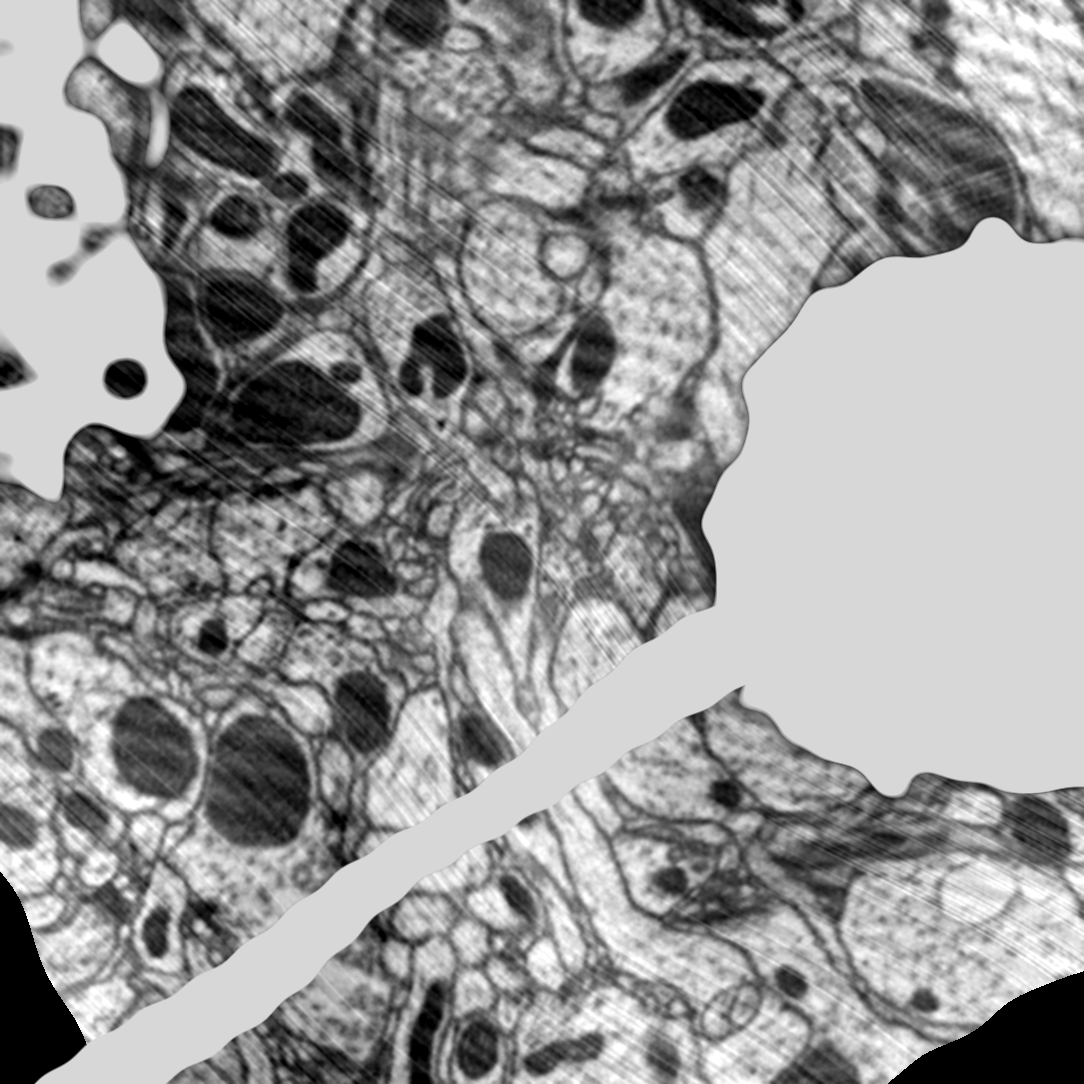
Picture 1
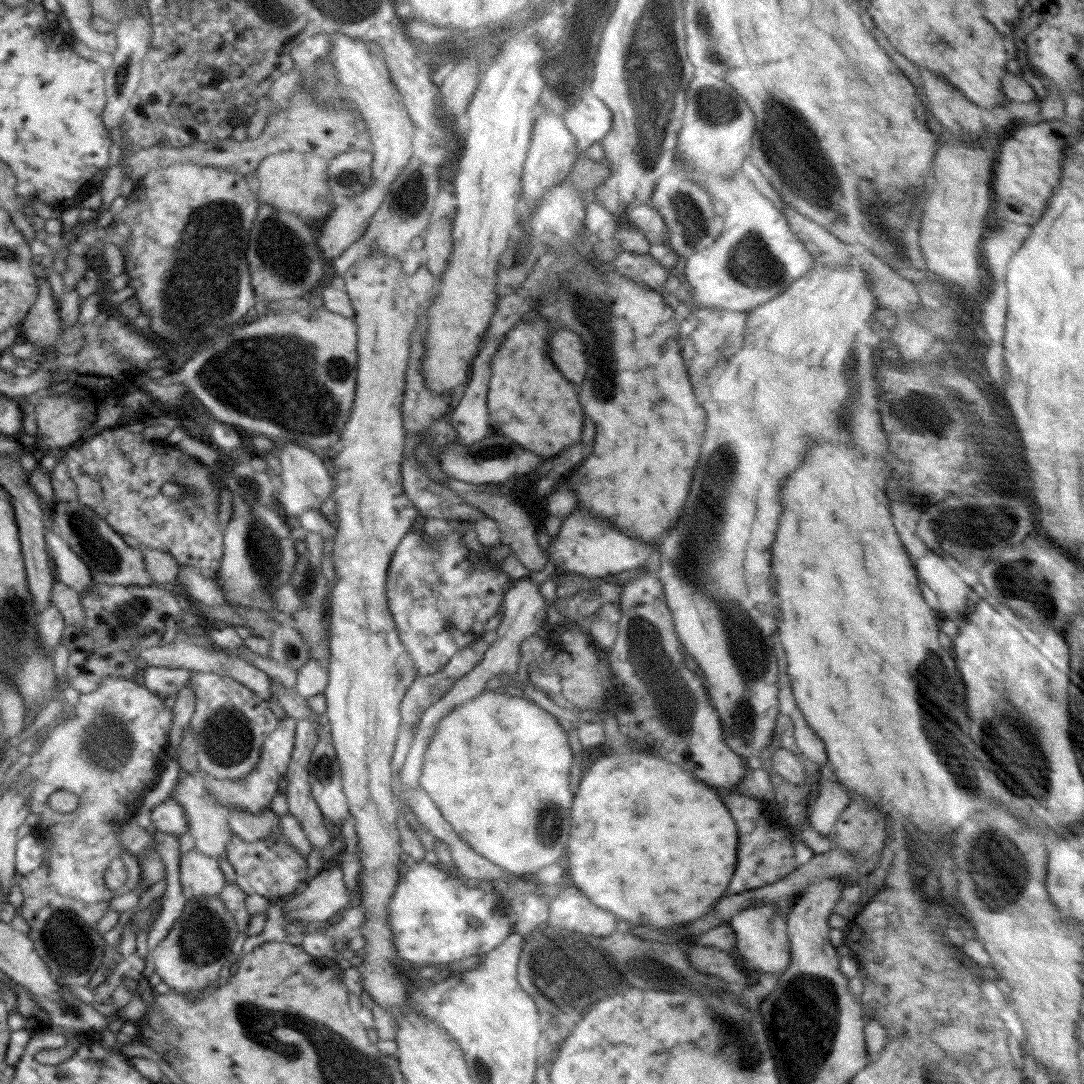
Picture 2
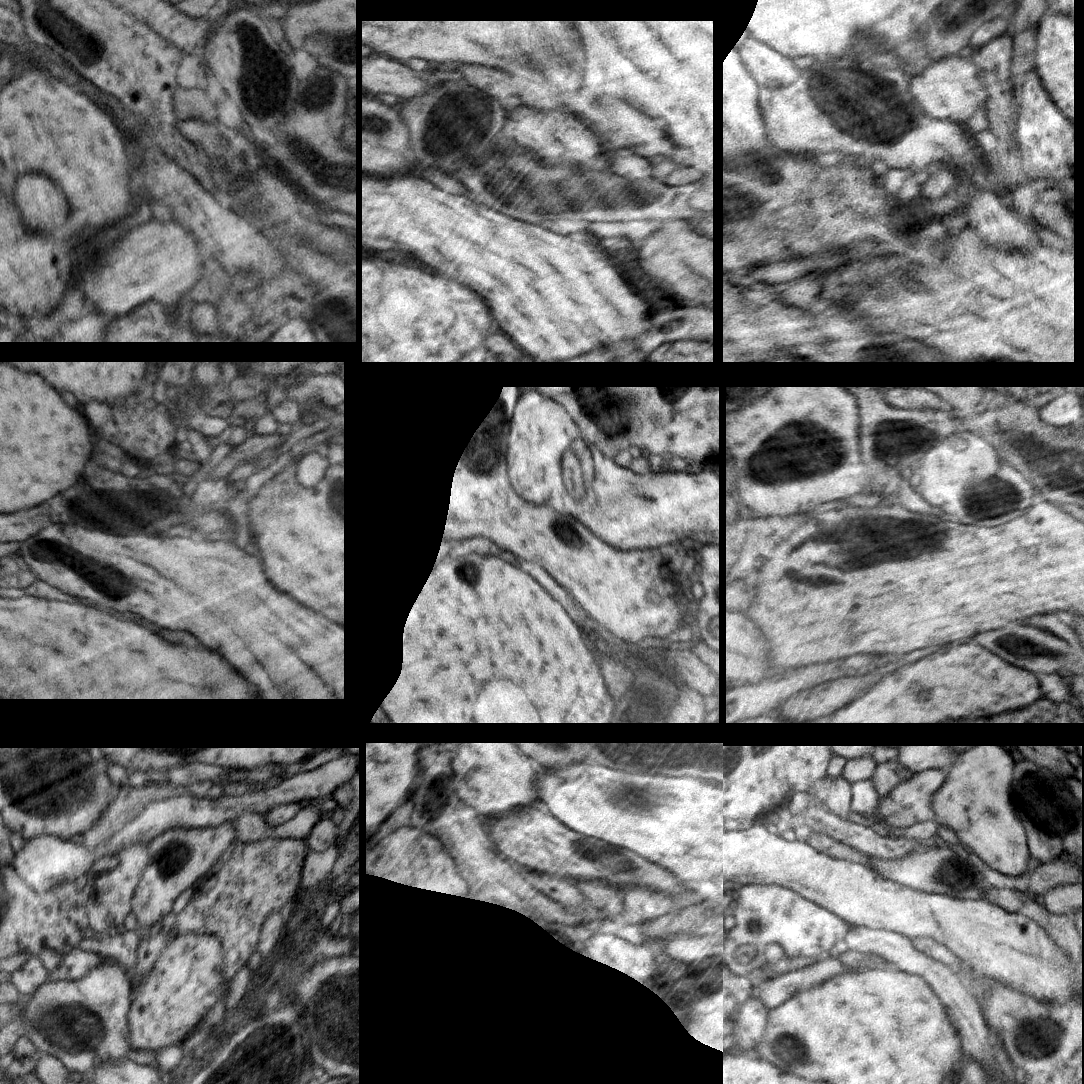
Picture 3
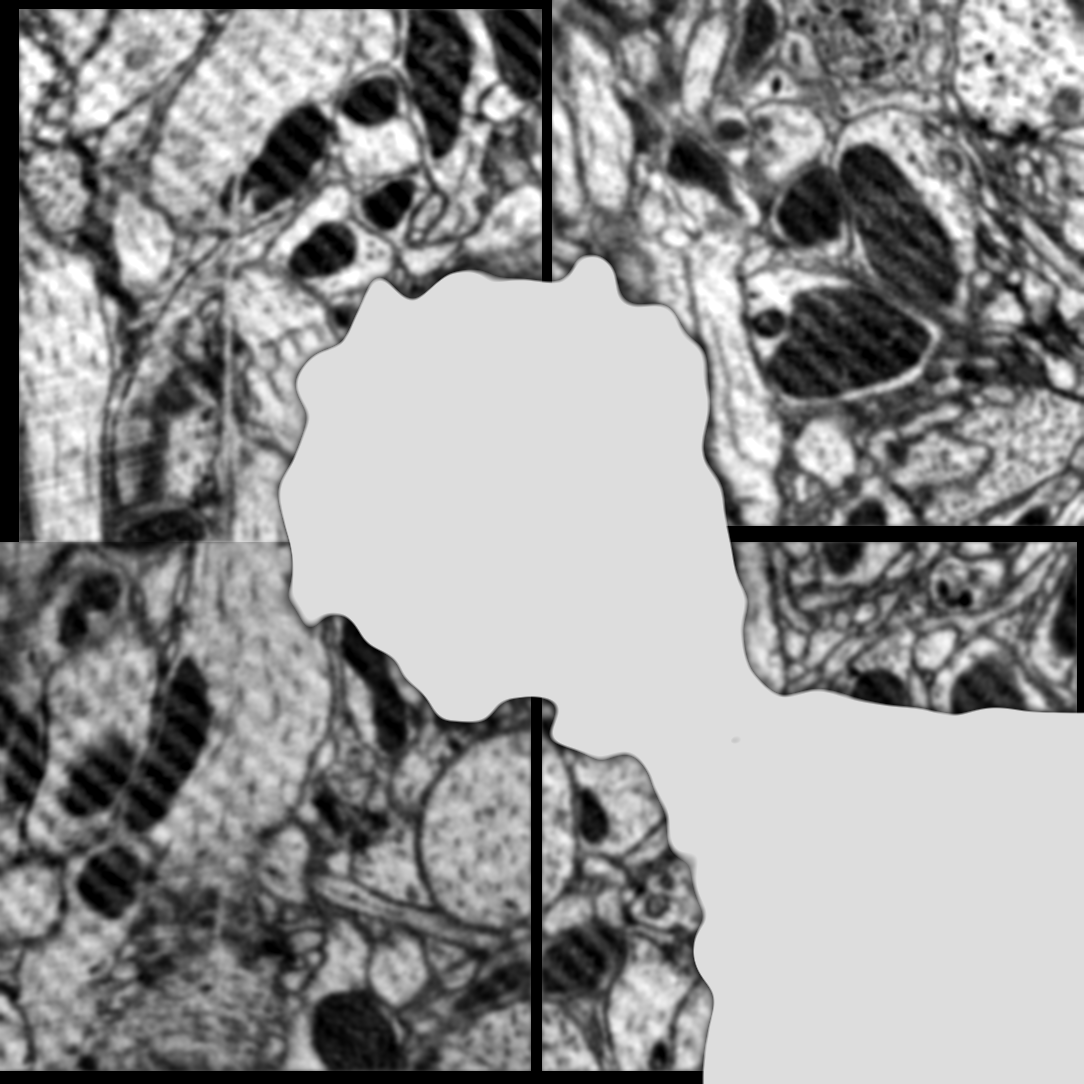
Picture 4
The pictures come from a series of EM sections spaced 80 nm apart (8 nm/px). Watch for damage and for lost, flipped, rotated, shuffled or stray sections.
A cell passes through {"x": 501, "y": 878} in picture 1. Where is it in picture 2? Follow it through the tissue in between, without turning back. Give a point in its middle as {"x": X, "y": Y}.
{"x": 252, "y": 828}

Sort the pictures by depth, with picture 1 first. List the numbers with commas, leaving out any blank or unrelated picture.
1, 3, 4, 2

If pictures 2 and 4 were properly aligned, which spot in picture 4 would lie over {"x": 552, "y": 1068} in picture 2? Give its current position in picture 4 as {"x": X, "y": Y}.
{"x": 601, "y": 1057}

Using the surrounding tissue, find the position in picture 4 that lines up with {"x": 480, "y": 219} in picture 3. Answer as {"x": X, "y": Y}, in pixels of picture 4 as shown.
{"x": 92, "y": 477}

